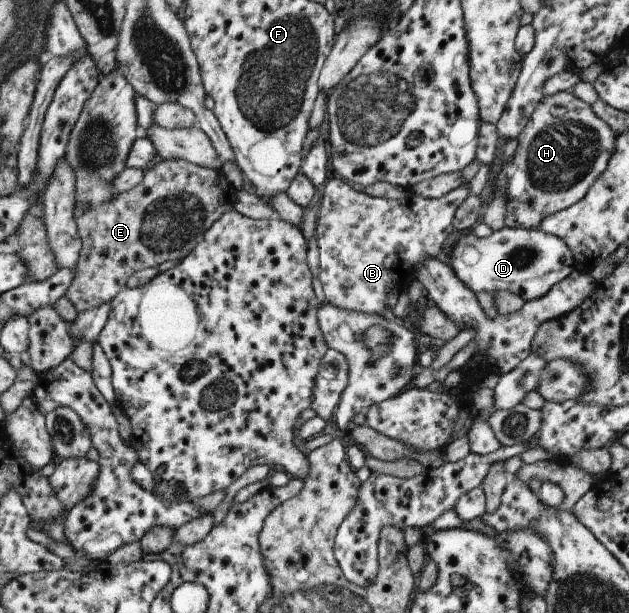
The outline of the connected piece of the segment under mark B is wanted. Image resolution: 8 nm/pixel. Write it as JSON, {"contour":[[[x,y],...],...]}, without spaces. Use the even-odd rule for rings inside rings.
{"contour":[[[336,175],[325,182],[320,200],[318,217],[313,236],[317,242],[318,278],[324,295],[324,301],[337,309],[361,311],[387,316],[387,295],[391,289],[406,291],[409,283],[415,279],[417,267],[427,257],[437,257],[443,241],[453,233],[451,221],[455,209],[469,195],[465,186],[459,186],[441,197],[425,199],[404,190],[399,199],[385,199],[368,196],[358,186],[352,186]]]}

